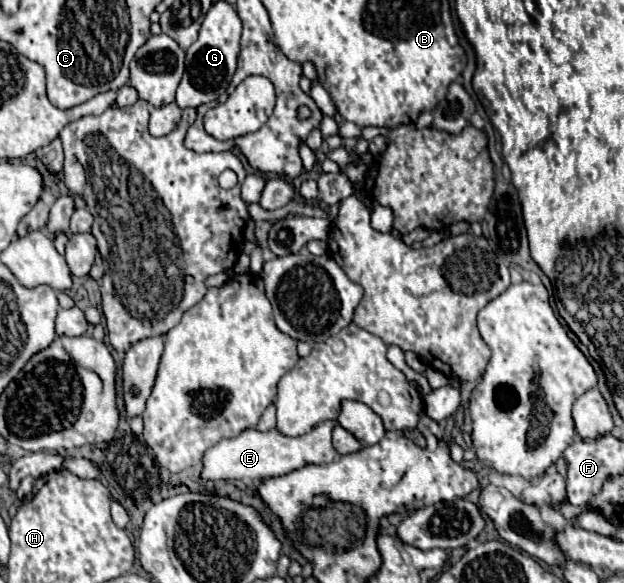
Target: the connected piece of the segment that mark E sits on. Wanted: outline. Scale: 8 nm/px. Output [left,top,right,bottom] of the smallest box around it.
[200,421,338,481]

